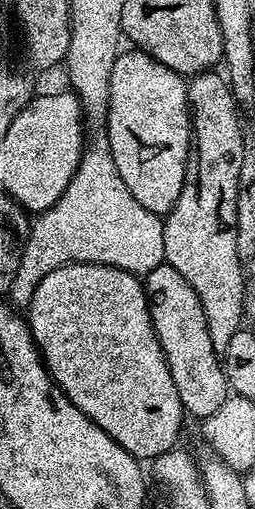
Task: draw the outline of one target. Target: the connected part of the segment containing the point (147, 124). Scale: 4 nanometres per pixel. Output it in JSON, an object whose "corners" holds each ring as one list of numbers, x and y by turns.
{"corners":[[138,48,124,49,117,56,117,60,113,64,113,72,109,76,107,135,109,136,109,148,113,156,113,164,117,164,117,172,121,172,121,180,125,180,125,188,129,188,129,192,133,192,133,200,137,200,137,204,141,204,141,208,145,208,149,212,166,216,173,208,173,204,177,204,177,196,183,194,187,160,191,152,191,144,193,141,191,137,191,112,187,108,187,82,185,81,184,75,173,72,173,68,165,68,165,64,153,60,153,56,149,56,144,50]]}

